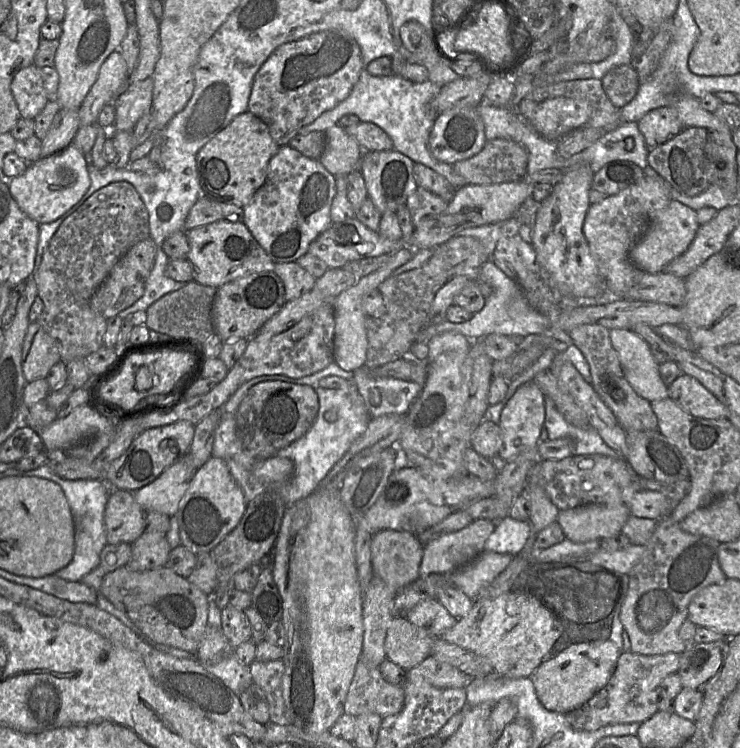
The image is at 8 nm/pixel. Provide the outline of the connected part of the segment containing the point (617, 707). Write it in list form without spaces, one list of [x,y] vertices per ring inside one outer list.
[[[622,652],[607,685],[581,707],[565,714],[575,730],[596,731],[614,724],[643,723],[658,712],[659,685],[667,676],[677,673],[680,654],[640,655]]]

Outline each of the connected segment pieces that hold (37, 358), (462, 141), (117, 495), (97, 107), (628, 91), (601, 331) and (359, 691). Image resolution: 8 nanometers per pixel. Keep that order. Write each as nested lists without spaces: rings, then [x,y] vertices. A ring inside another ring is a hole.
[[[30,321],[22,349],[22,370],[27,382],[47,378],[50,369],[61,360],[55,340],[37,321]]]
[[[455,107],[436,116],[429,136],[429,150],[437,160],[453,165],[479,153],[486,140],[478,109]]]
[[[113,489],[104,522],[107,544],[133,544],[146,530],[146,511],[129,490]]]
[[[115,50],[101,65],[95,83],[78,110],[80,125],[97,125],[98,114],[103,106],[113,103],[126,90],[129,75],[120,50]]]
[[[630,64],[611,69],[602,78],[602,84],[608,98],[619,109],[633,100],[640,87],[638,74]]]
[[[583,324],[572,328],[568,333],[589,364],[593,388],[625,432],[658,430],[658,419],[651,403],[635,392],[624,375],[619,356],[610,339],[610,330],[599,324]]]
[[[358,661],[350,685],[344,711],[351,716],[375,713],[382,718],[398,714],[403,709],[405,692],[402,685],[385,681],[378,667]]]

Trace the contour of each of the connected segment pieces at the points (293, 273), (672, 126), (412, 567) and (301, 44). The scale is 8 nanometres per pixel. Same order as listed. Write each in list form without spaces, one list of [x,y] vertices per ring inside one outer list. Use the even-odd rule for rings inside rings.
[[[296,262],[276,263],[273,269],[283,282],[285,300],[292,301],[315,287],[316,279]]]
[[[659,107],[648,112],[638,122],[638,128],[649,149],[667,142],[684,129],[674,107]]]
[[[381,530],[372,536],[374,574],[397,591],[420,577],[423,546],[411,532]]]
[[[329,29],[282,44],[256,73],[248,110],[266,124],[277,145],[288,145],[302,126],[312,123],[349,95],[361,70],[360,47],[343,30]]]

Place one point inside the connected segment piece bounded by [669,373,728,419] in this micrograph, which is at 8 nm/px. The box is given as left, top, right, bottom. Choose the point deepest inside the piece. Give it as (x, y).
(686, 391)

